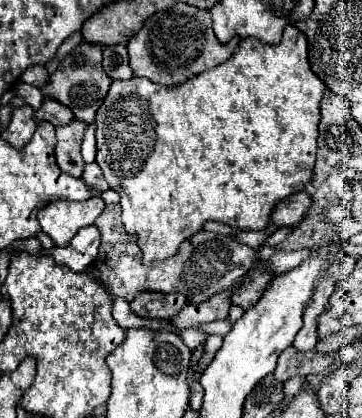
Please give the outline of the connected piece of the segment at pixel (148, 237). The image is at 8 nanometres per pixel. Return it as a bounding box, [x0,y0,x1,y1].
[95,26,325,264]

